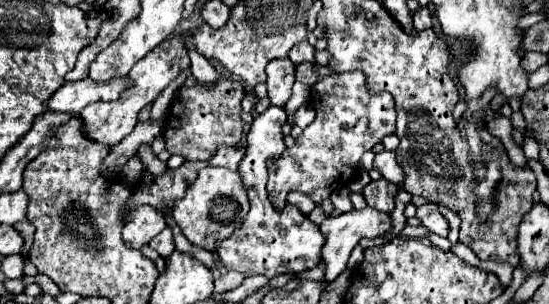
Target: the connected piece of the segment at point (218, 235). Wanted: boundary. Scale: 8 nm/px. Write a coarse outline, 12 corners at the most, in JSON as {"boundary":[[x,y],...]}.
{"boundary":[[203,168],[173,218],[207,252],[241,228],[241,174]]}

